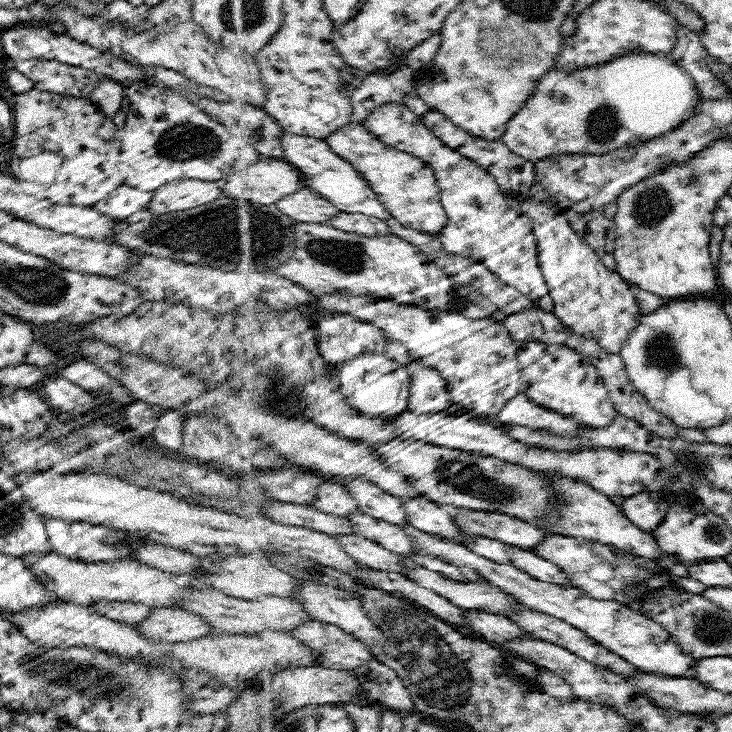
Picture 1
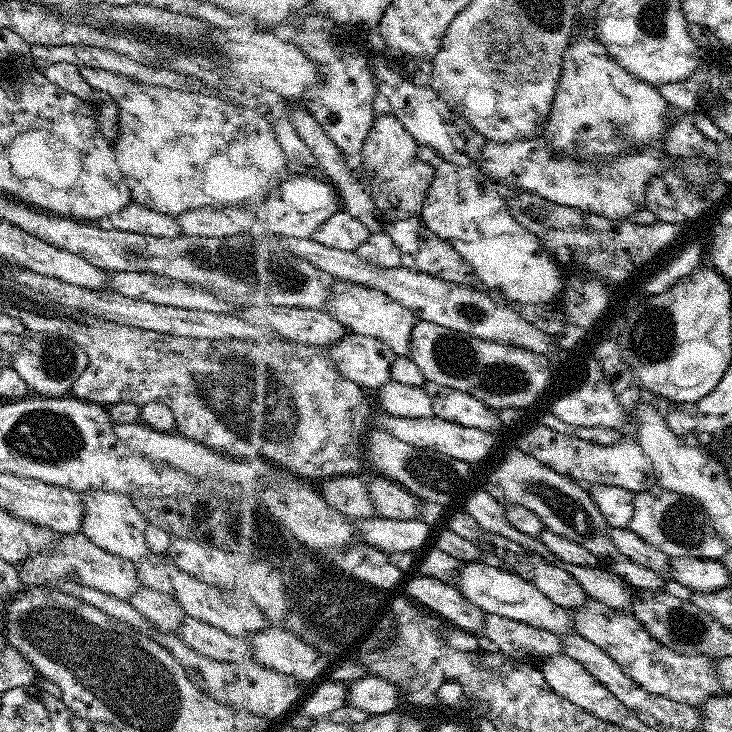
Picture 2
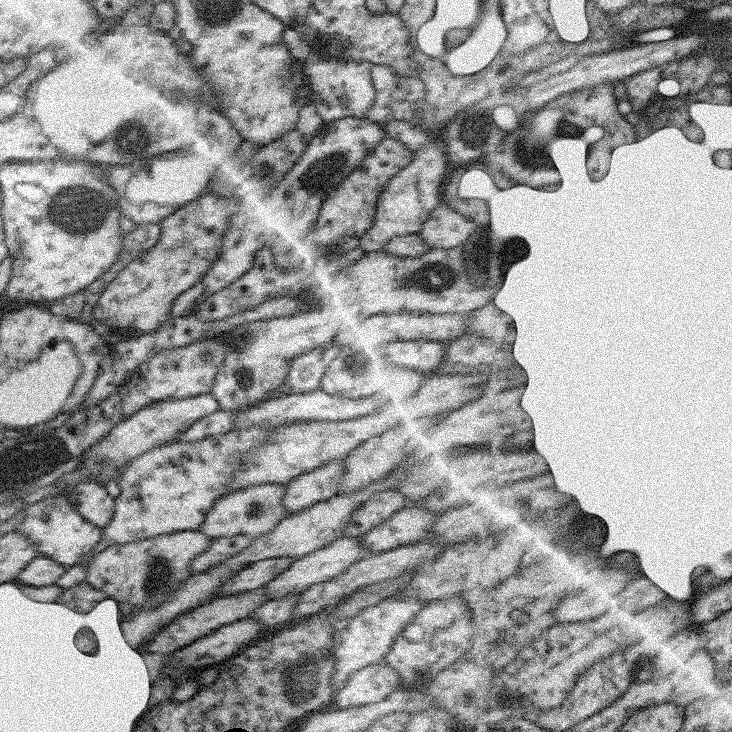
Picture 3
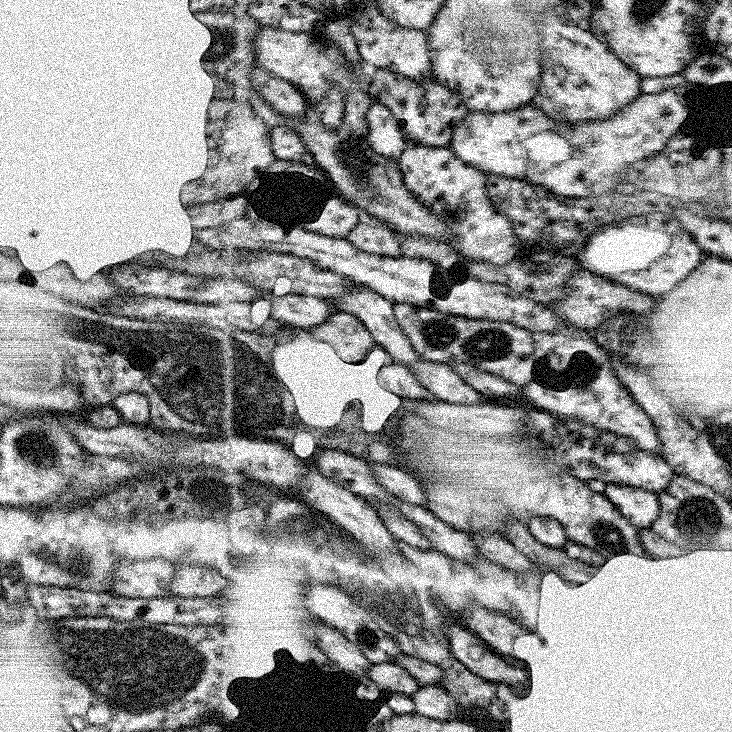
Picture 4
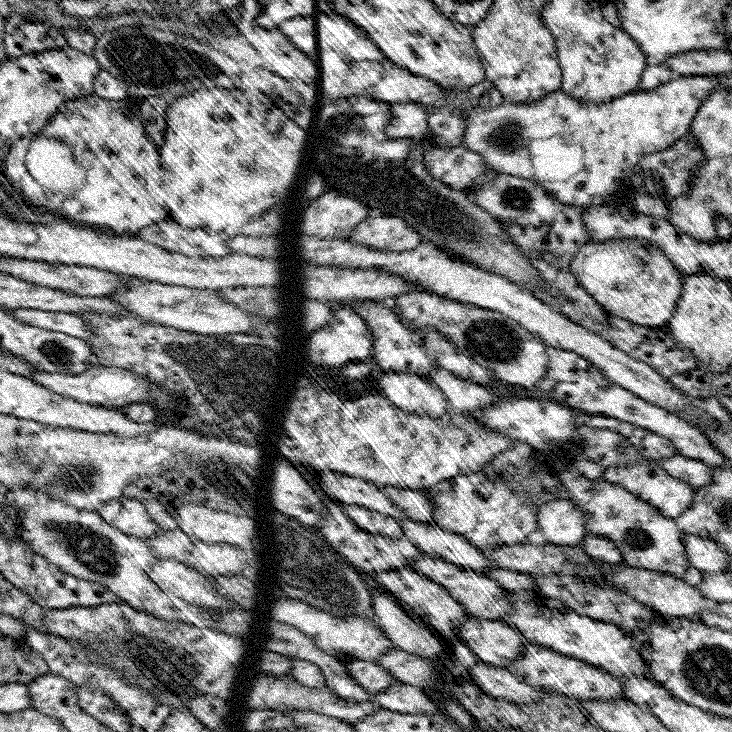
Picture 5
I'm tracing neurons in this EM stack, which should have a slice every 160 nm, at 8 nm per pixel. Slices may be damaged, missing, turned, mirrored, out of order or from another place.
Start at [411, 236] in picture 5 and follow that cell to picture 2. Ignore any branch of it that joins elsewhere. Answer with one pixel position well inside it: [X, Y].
[382, 249]

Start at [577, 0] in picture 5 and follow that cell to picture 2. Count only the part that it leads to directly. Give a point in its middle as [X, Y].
[602, 106]

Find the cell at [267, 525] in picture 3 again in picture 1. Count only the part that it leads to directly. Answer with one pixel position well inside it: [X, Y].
[511, 529]

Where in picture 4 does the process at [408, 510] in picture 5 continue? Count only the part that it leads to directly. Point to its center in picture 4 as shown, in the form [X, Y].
[403, 485]

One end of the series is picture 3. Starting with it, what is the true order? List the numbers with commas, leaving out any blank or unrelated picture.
3, 1, 2, 4, 5

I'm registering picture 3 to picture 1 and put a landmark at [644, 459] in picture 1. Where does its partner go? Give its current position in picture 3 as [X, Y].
[83, 453]

